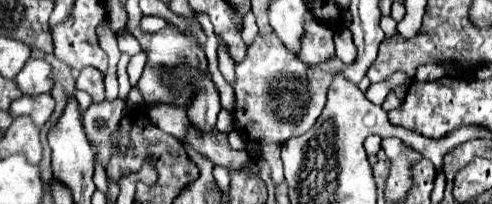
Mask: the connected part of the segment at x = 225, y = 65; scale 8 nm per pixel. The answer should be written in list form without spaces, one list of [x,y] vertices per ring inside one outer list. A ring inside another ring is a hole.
[[[218,37],[218,67],[220,67],[220,73],[224,75],[224,79],[234,85],[234,61],[226,49],[226,43],[224,39]]]

